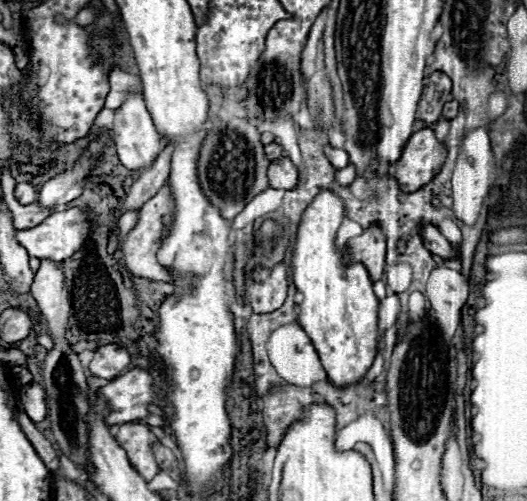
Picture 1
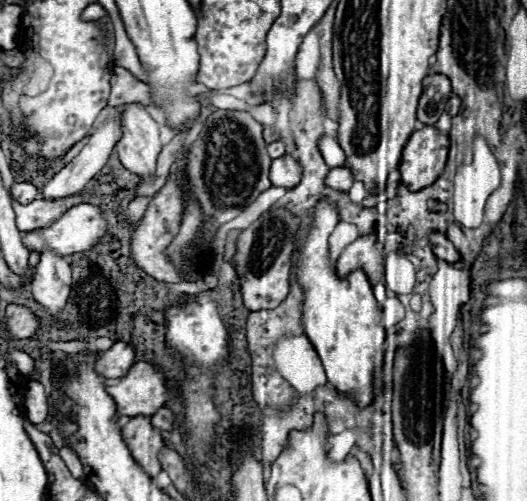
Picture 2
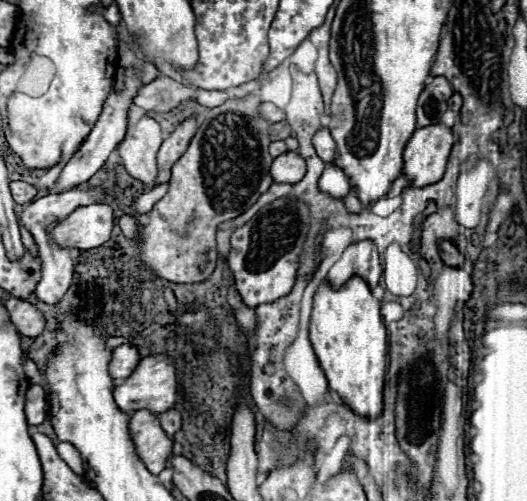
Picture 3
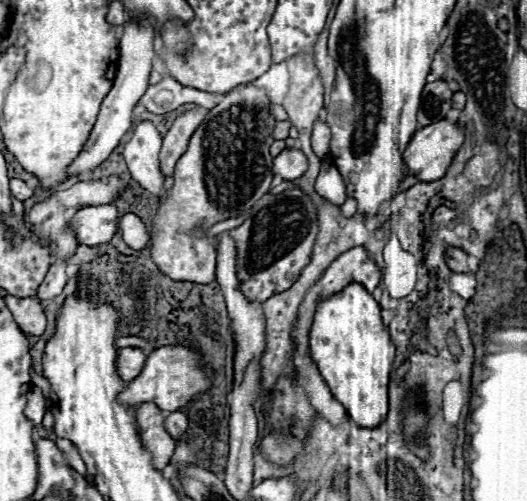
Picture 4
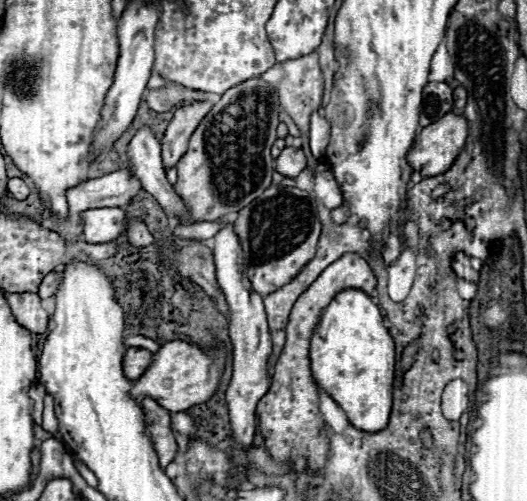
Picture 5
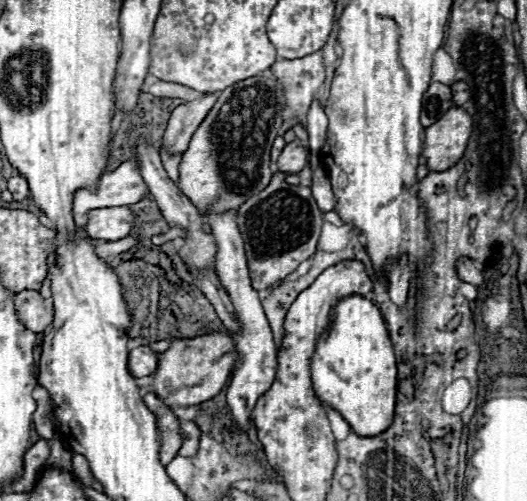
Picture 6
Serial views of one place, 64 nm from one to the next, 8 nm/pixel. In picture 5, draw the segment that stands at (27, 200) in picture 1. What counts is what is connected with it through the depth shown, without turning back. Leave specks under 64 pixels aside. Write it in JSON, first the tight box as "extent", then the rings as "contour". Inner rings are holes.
{"extent":[8,178,30,200],"contour":[[[10,178],[8,180],[8,192],[16,198],[16,200],[24,200],[30,194],[30,188],[26,186],[26,182],[22,178]]]}

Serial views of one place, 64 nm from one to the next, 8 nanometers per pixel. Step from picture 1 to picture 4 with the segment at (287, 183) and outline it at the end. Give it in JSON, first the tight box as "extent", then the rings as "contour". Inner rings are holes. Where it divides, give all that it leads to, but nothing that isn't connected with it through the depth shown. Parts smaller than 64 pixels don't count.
{"extent":[272,148,308,180],"contour":[[[286,148],[282,150],[282,154],[274,158],[272,172],[282,180],[296,180],[306,172],[306,168],[308,168],[306,156],[296,148]]]}

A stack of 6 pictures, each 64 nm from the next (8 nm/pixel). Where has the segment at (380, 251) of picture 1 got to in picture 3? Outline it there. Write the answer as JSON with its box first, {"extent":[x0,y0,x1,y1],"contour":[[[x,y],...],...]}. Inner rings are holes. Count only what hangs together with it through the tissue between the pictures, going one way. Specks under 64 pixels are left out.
{"extent":[328,240,384,288],"contour":[[[360,240],[344,250],[342,258],[330,268],[328,280],[334,288],[338,288],[350,280],[350,276],[358,274],[368,282],[370,288],[376,288],[382,278],[382,270],[384,268],[376,246],[370,240]]]}

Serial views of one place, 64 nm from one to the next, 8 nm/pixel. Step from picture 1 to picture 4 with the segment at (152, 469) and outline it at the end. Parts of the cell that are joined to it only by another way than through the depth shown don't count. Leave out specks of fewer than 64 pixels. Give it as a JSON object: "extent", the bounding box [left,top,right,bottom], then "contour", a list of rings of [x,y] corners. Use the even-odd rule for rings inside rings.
{"extent":[136,402,176,470],"contour":[[[150,402],[140,404],[136,408],[136,426],[142,446],[152,456],[152,466],[156,470],[164,470],[176,448],[174,438],[164,430],[164,412]]]}

